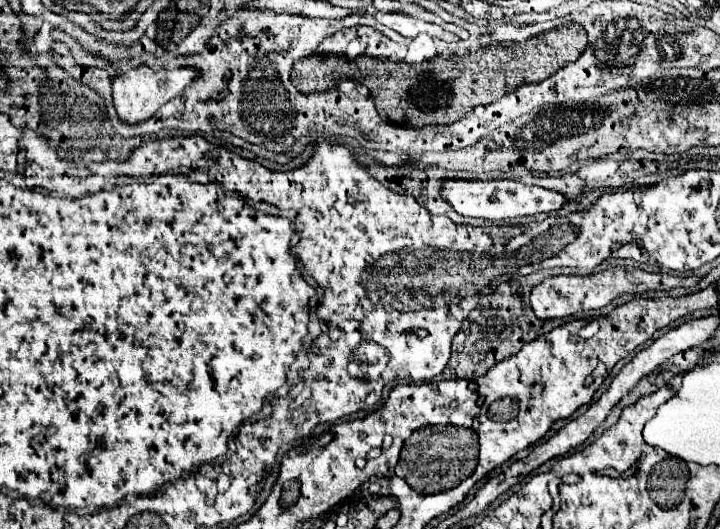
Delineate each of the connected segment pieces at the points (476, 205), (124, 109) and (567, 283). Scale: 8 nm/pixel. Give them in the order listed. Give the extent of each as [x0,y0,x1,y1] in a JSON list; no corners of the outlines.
[[441,180,567,220],[111,66,193,124],[531,268,703,320]]

